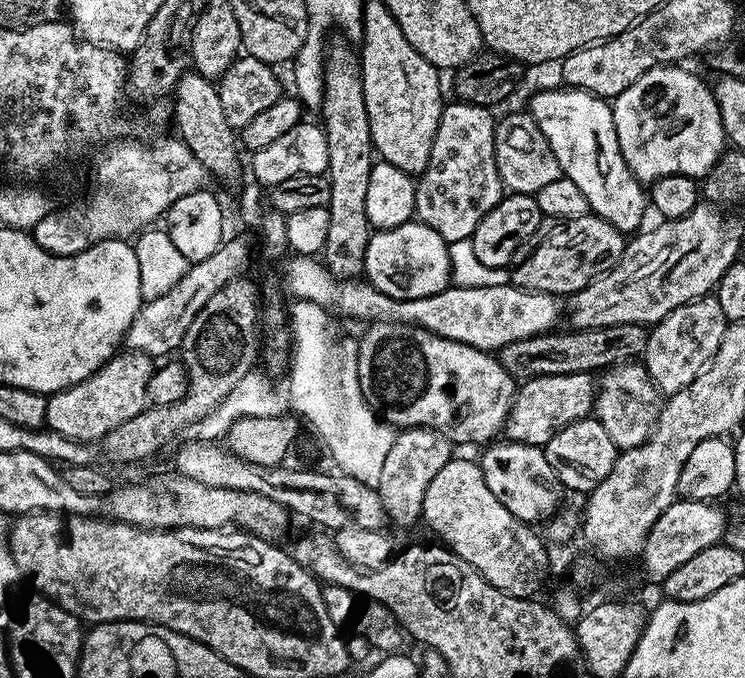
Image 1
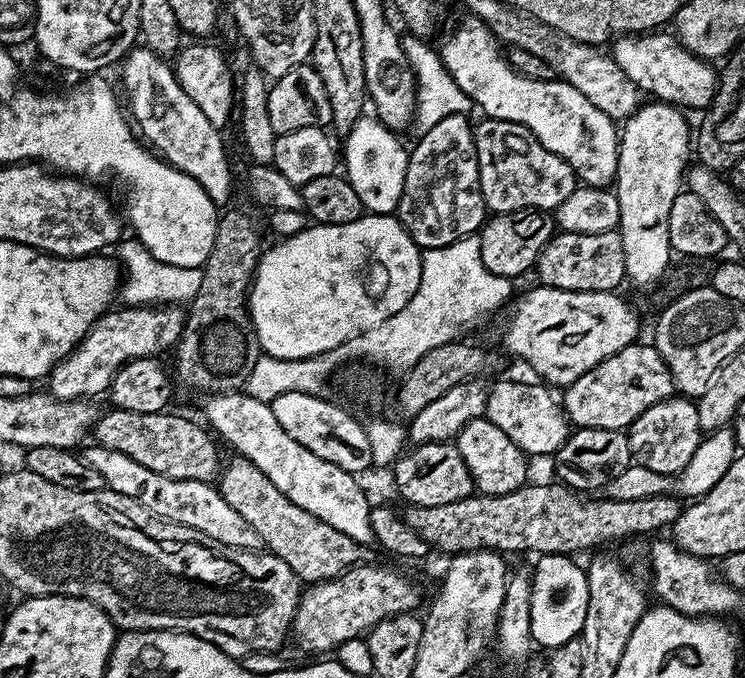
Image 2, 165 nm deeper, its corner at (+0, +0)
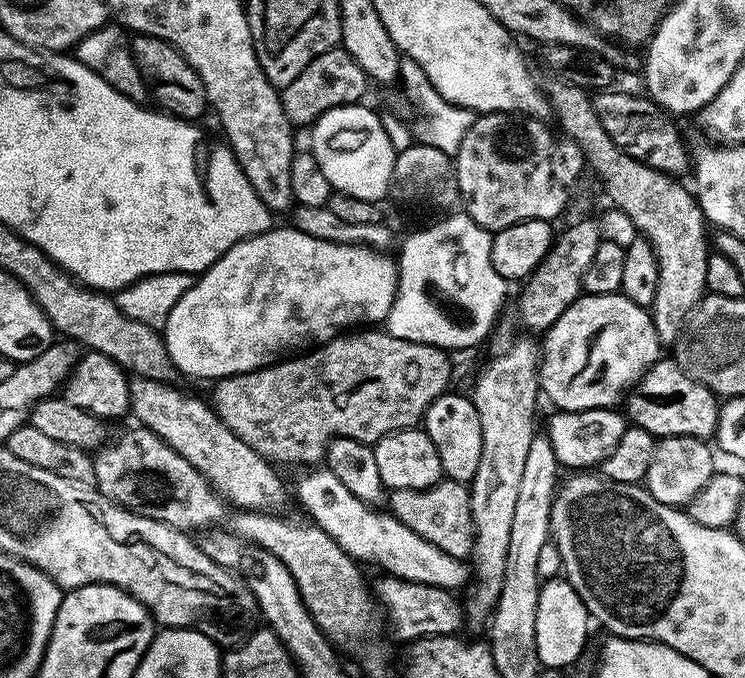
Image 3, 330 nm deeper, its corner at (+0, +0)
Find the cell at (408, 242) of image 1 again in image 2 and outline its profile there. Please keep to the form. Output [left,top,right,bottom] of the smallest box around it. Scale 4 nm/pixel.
[248,214,423,360]

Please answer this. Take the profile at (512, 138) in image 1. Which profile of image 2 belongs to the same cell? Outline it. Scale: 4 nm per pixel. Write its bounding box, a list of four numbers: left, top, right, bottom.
[474,118,578,214]

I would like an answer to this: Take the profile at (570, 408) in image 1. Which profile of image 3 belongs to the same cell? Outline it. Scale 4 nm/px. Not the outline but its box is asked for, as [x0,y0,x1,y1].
[626,358,720,438]

